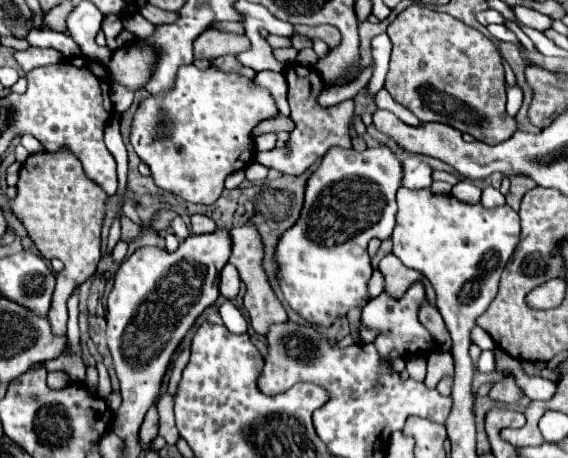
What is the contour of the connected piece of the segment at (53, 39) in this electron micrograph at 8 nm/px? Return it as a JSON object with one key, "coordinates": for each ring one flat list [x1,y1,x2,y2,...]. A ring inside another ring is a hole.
{"coordinates":[[31,29,29,35,27,35,27,41,35,47,51,47,51,49,57,49,63,53,63,57,67,59,73,59,77,55,81,55,77,43,73,43,73,39,65,33,57,33,57,31,35,31]]}

